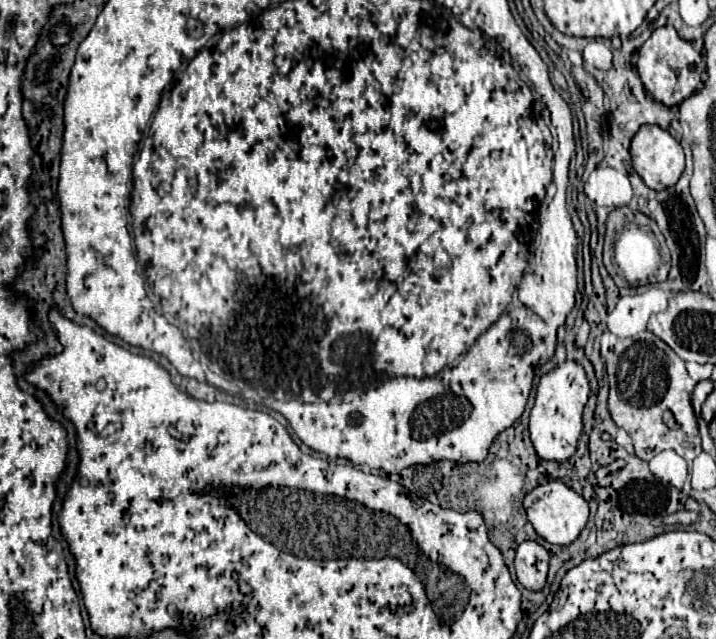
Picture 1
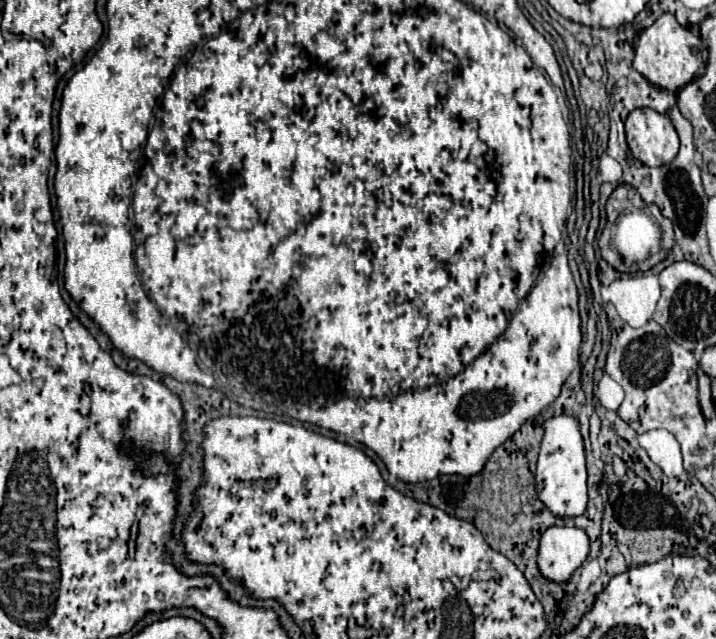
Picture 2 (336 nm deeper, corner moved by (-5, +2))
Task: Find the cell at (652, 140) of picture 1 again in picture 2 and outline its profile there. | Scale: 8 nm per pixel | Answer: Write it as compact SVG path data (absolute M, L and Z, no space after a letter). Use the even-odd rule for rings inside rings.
M648 108L634 110L626 118L626 140L632 156L650 168L670 164L680 148L670 118Z

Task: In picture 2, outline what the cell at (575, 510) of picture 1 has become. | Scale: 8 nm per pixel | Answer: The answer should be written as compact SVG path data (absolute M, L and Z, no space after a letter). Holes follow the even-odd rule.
M550 526L540 538L538 568L554 582L566 582L586 560L590 538L578 526Z

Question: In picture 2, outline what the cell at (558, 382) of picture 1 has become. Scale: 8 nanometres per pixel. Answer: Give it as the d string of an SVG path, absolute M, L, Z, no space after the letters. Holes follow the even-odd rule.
M560 414L544 420L542 424L544 438L538 456L536 468L536 494L538 498L562 518L584 514L588 494L586 494L586 456L584 456L584 438L580 434L580 422L576 416Z

